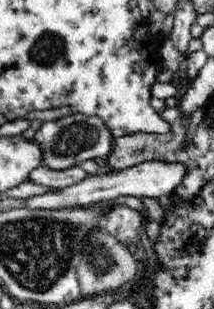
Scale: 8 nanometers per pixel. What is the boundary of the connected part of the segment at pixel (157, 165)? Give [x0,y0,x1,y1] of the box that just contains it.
[27,160,188,210]

